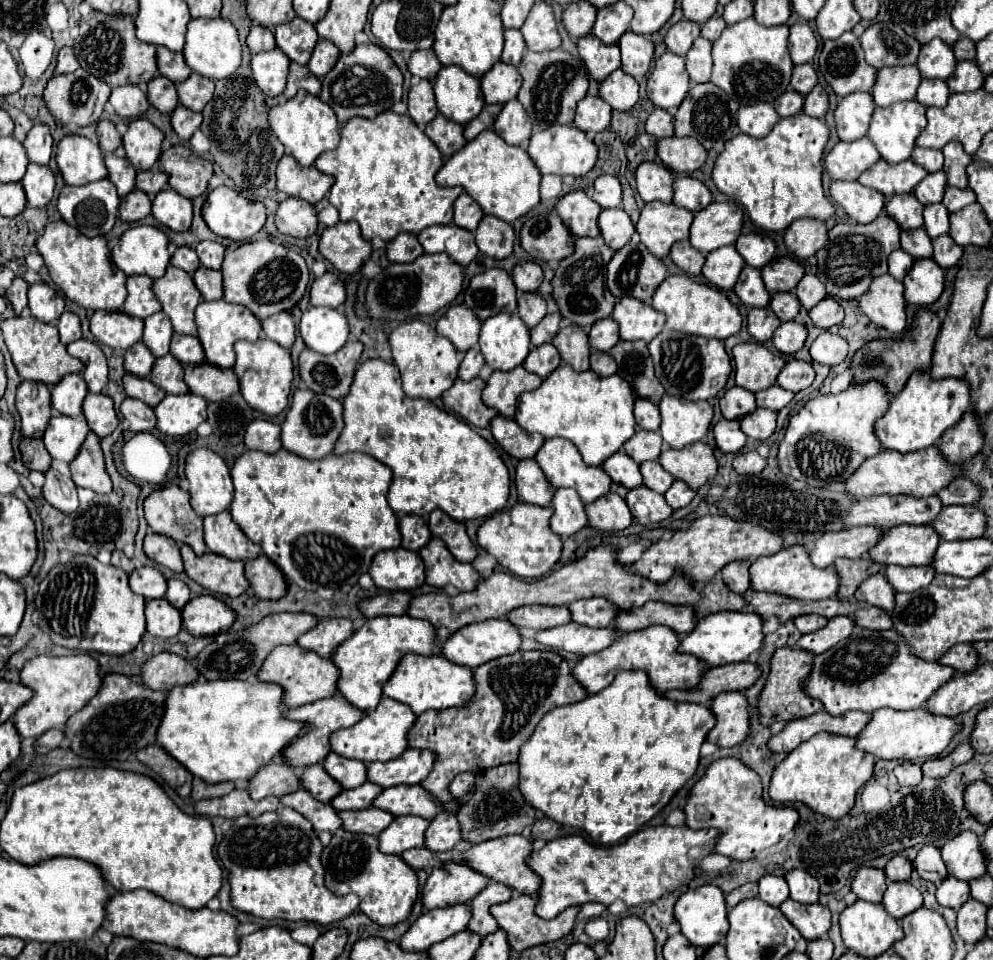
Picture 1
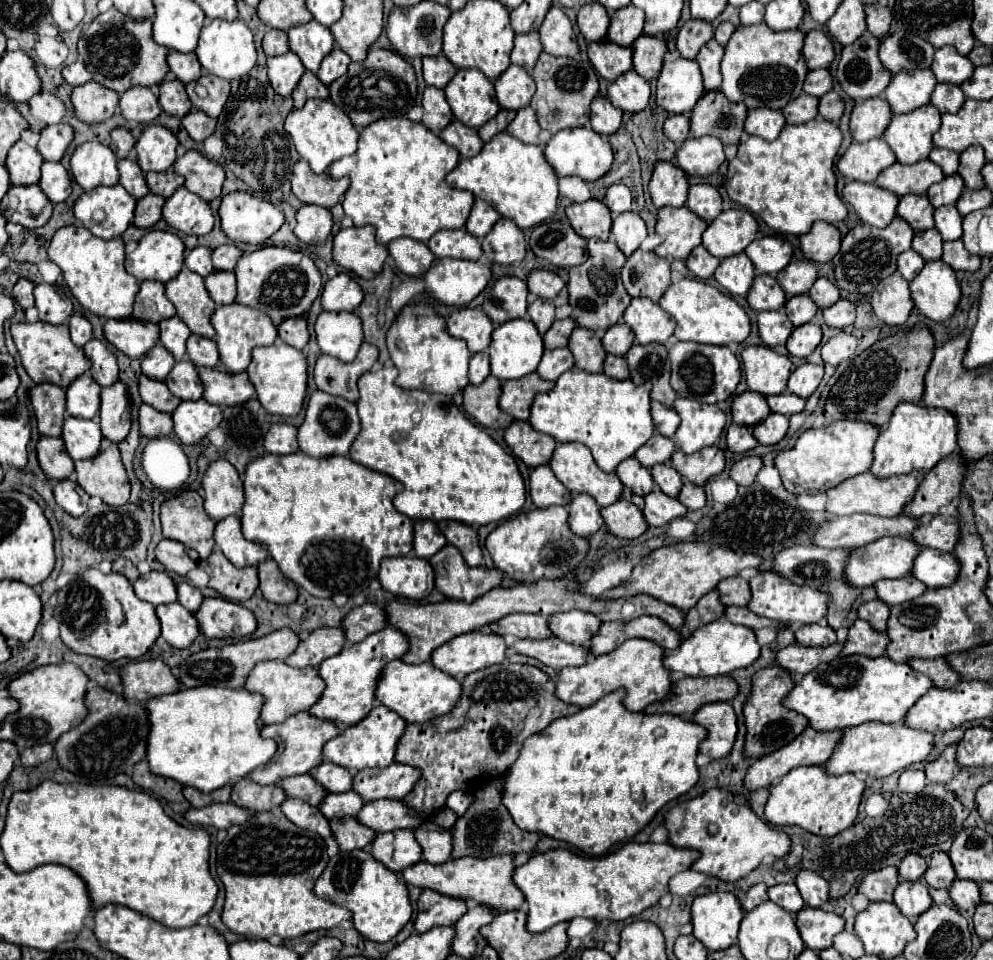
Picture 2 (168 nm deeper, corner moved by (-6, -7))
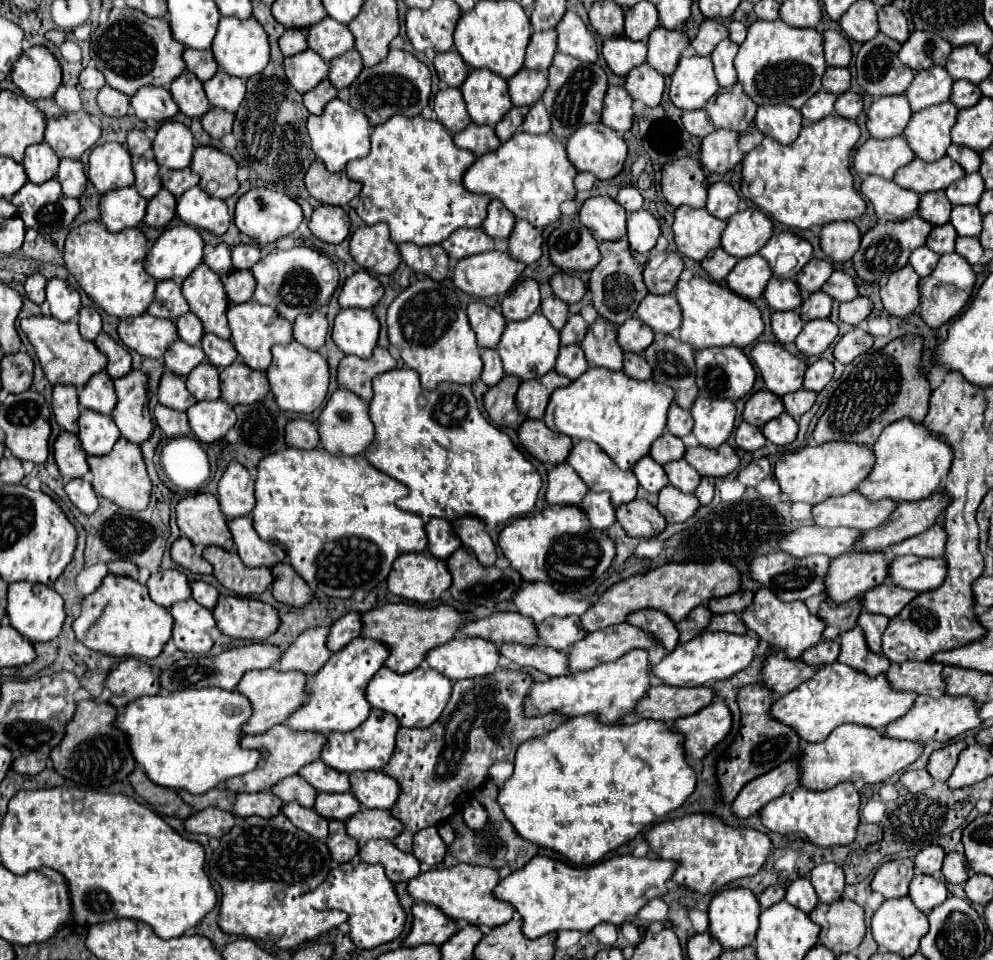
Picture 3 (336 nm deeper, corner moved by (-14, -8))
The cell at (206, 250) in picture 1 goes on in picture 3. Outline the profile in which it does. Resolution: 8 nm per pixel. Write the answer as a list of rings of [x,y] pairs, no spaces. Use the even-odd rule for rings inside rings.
[[[241,243],[233,247],[235,269],[251,269],[261,259],[261,247],[257,243]]]

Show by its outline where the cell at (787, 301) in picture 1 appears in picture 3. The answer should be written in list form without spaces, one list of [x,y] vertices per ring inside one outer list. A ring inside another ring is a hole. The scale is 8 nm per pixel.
[[[815,291],[811,293],[803,305],[799,307],[799,315],[803,321],[813,321],[813,319],[821,319],[821,317],[829,317],[831,313],[831,305],[833,305],[833,299],[823,293],[823,291]]]

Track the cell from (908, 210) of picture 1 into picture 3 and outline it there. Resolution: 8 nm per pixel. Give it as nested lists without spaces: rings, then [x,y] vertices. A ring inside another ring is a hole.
[[[933,191],[933,193],[925,193],[921,197],[917,213],[923,219],[927,219],[931,225],[945,225],[945,223],[949,223],[951,209],[953,209],[953,205],[947,199],[945,191]]]

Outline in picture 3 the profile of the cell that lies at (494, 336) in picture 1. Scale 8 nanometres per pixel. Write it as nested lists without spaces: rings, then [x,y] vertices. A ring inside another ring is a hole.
[[[537,311],[535,315],[531,315],[525,321],[511,321],[507,323],[501,341],[497,345],[497,351],[501,355],[503,367],[505,367],[505,375],[517,375],[519,379],[537,379],[543,377],[545,373],[549,373],[555,367],[555,359],[559,353],[559,331],[555,331],[551,327],[551,323],[547,321],[545,315],[541,315],[541,311]]]

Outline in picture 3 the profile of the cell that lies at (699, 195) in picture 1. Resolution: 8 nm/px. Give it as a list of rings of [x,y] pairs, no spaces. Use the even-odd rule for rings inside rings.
[[[719,181],[719,183],[709,185],[709,197],[707,197],[705,209],[713,217],[727,221],[733,213],[737,213],[737,203],[739,203],[739,195],[729,183]]]

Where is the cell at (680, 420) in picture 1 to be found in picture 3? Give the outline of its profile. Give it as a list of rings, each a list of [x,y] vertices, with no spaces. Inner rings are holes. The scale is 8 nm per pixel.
[[[697,397],[691,415],[695,419],[693,435],[703,447],[719,447],[735,427],[735,405],[729,399]]]

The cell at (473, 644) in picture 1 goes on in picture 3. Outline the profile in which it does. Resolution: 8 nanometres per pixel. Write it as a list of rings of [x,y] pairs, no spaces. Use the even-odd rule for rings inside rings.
[[[455,637],[427,653],[425,663],[451,681],[489,675],[497,669],[499,647],[485,639]]]

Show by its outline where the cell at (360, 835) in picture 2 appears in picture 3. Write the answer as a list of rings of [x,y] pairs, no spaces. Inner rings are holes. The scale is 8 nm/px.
[[[329,821],[327,847],[329,847],[331,859],[337,863],[347,863],[355,859],[355,855],[359,853],[359,843],[355,843],[355,839],[347,835],[343,821]]]

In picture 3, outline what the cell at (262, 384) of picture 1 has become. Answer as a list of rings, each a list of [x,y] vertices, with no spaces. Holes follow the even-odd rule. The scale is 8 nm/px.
[[[291,341],[289,345],[275,345],[271,353],[273,363],[267,369],[267,377],[277,405],[283,411],[295,411],[295,413],[313,413],[317,407],[321,407],[329,387],[329,369],[325,369],[327,365],[325,357],[319,355],[317,351],[303,347],[297,341]]]

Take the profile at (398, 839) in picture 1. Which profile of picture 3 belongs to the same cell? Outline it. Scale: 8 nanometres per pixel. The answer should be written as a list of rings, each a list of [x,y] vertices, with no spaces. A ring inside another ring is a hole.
[[[373,839],[359,845],[359,857],[363,863],[383,865],[387,879],[393,883],[409,881],[419,875],[419,861],[415,859],[415,855],[399,851],[387,839]]]

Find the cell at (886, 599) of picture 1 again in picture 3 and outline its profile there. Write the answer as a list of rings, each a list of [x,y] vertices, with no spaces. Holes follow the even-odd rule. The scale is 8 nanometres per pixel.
[[[865,611],[861,613],[861,619],[857,621],[867,641],[867,647],[877,655],[881,653],[881,635],[887,629],[887,623],[889,619],[883,619],[883,615],[867,615]]]

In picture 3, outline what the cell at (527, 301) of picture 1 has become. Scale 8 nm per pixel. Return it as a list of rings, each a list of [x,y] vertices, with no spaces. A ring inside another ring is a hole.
[[[549,297],[541,303],[541,313],[549,319],[549,323],[555,329],[561,329],[567,323],[567,317],[569,317],[569,305],[563,303],[557,297]]]

